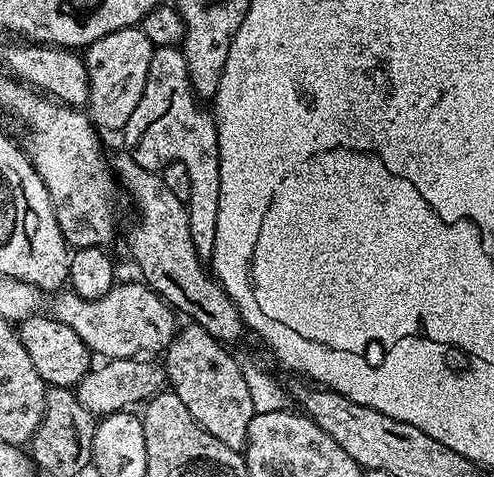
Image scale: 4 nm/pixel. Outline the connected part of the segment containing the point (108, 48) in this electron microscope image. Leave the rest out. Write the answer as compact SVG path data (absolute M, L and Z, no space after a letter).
M141 26L116 29L116 33L108 33L85 48L84 60L90 83L88 114L95 128L103 132L125 132L132 109L140 105L154 49L154 43L144 37Z

